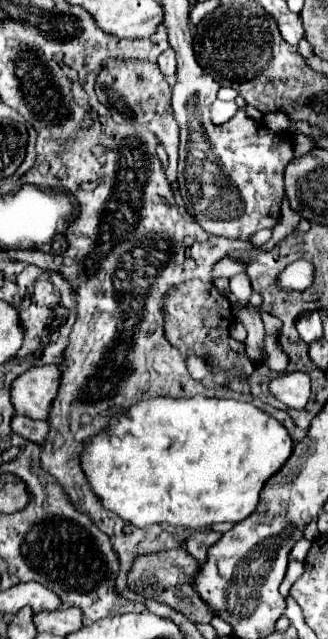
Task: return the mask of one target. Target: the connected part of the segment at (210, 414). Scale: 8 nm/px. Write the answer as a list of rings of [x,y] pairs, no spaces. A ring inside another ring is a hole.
[[[196,395],[196,397],[190,397],[190,399],[164,399],[164,397],[158,397],[158,399],[148,399],[148,401],[140,401],[140,403],[132,405],[124,415],[116,417],[116,423],[112,423],[108,429],[104,429],[96,437],[92,437],[88,441],[84,457],[82,457],[82,469],[88,477],[94,493],[104,503],[104,507],[108,507],[110,511],[120,515],[124,521],[128,521],[136,527],[146,527],[146,525],[152,525],[152,523],[170,523],[174,527],[202,529],[202,527],[208,527],[208,525],[220,523],[220,521],[238,523],[238,521],[246,519],[248,515],[252,515],[256,505],[258,505],[258,495],[260,495],[264,483],[284,467],[284,463],[292,455],[292,449],[294,449],[294,441],[292,441],[290,433],[286,431],[286,427],[278,419],[270,417],[266,411],[258,409],[256,405],[252,405],[248,401],[208,399],[208,397],[202,397],[202,395]]]

